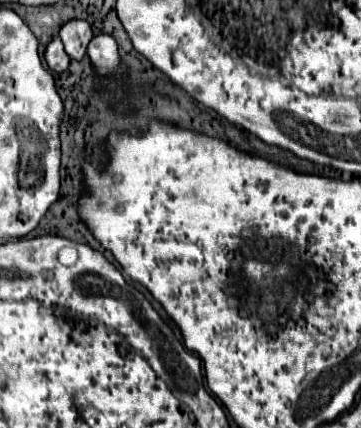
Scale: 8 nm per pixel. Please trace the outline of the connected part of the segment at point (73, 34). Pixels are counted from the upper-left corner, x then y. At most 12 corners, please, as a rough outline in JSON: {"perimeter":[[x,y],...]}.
{"perimeter":[[71,19],[61,27],[65,51],[83,59],[93,37],[87,21]]}

